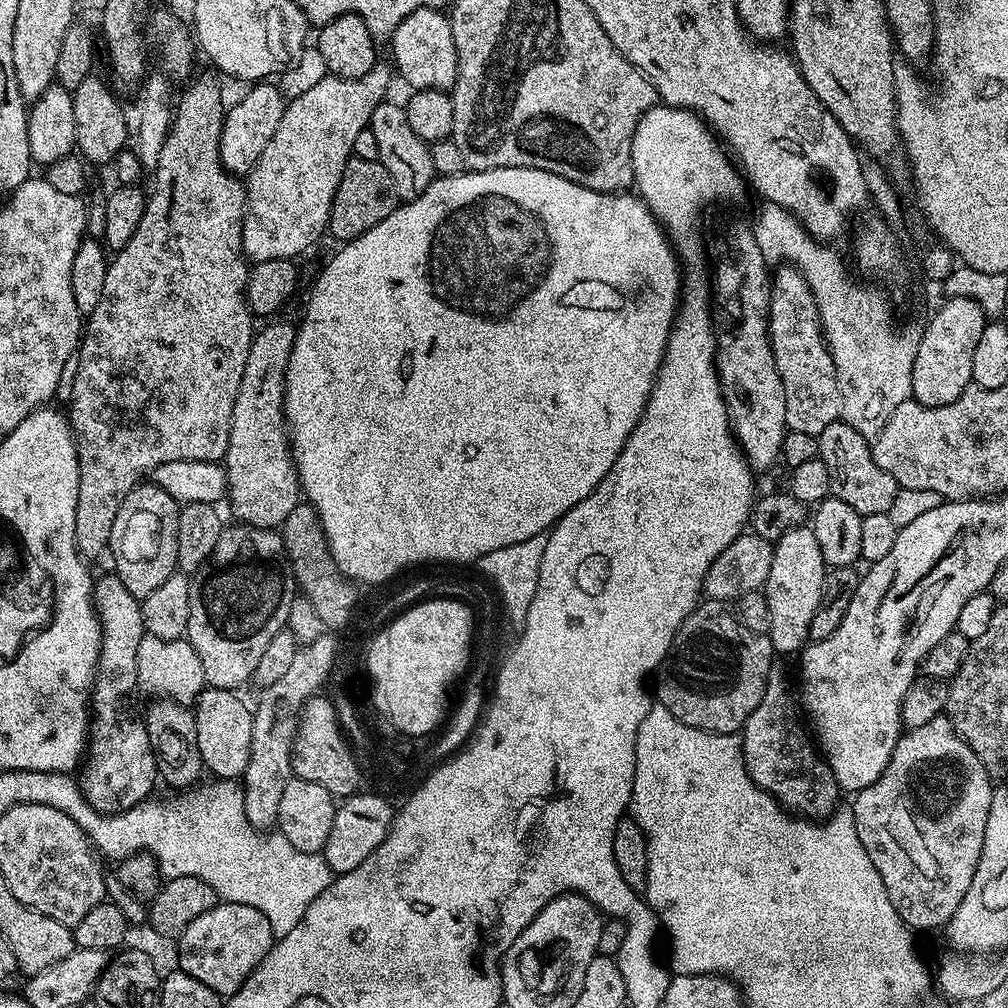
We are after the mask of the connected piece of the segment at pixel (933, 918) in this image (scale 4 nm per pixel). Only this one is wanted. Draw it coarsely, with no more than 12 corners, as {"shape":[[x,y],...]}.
{"shape":[[941,714],[855,793],[894,910],[943,929],[993,777]]}

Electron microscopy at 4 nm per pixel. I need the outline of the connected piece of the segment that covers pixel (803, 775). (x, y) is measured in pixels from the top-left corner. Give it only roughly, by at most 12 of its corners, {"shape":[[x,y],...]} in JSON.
{"shape":[[772,667],[742,729],[752,781],[800,818],[842,789],[796,721],[793,681]]}

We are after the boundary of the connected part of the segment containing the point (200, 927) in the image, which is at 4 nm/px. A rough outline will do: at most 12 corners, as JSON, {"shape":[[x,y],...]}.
{"shape":[[217,902],[180,936],[179,971],[233,996],[274,943],[266,914]]}

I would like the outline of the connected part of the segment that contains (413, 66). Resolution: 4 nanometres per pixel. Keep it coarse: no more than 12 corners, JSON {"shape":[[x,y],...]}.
{"shape":[[414,10],[391,63],[409,89],[448,92],[458,74],[452,21]]}

